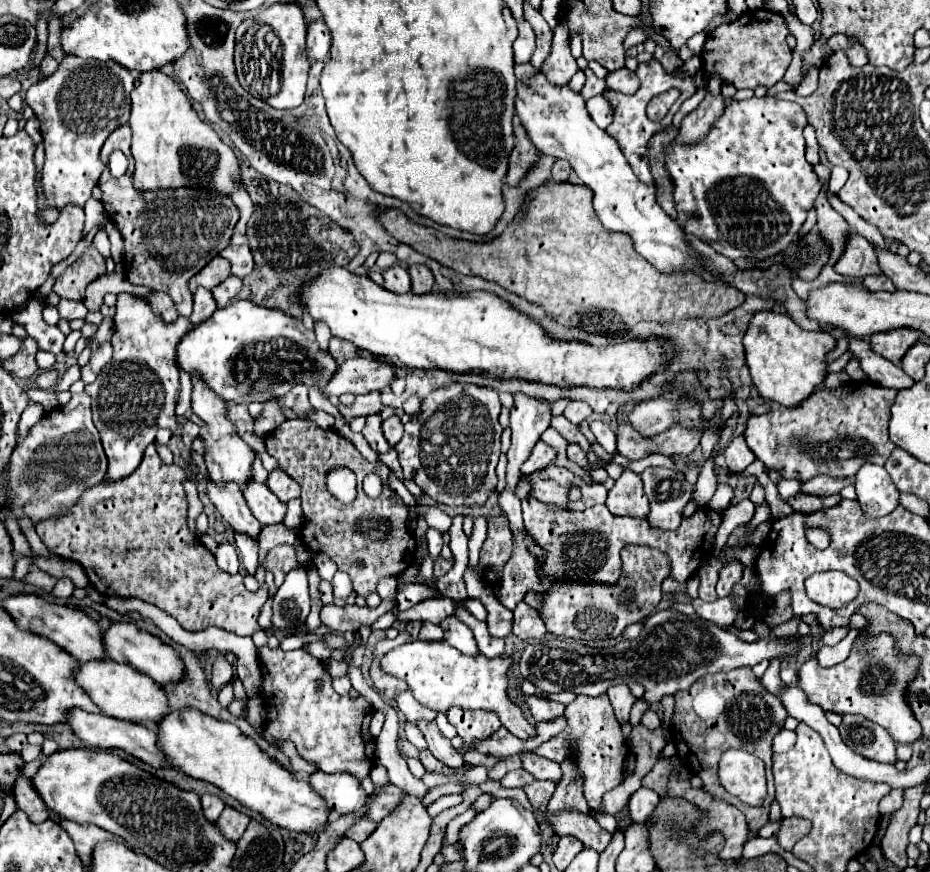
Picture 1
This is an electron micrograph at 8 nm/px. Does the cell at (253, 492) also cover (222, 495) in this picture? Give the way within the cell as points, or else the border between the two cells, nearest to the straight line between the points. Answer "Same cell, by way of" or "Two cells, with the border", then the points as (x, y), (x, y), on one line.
Two cells, with the border (241, 485), (241, 489), (245, 501), (248, 503), (249, 509), (252, 511), (252, 514), (257, 518), (257, 521), (261, 522), (261, 525), (263, 525)

